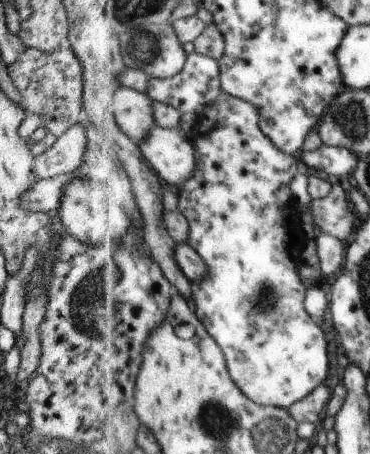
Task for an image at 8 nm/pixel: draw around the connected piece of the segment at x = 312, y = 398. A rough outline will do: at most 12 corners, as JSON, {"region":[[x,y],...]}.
{"region":[[322,384],[290,411],[297,422],[319,426],[334,393]]}

